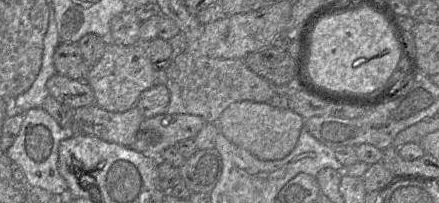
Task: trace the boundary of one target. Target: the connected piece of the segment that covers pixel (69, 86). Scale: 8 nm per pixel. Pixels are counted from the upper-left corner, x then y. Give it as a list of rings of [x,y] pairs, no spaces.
[[[55,73],[47,81],[47,89],[50,96],[69,109],[95,104],[94,93],[85,81],[73,80]]]

